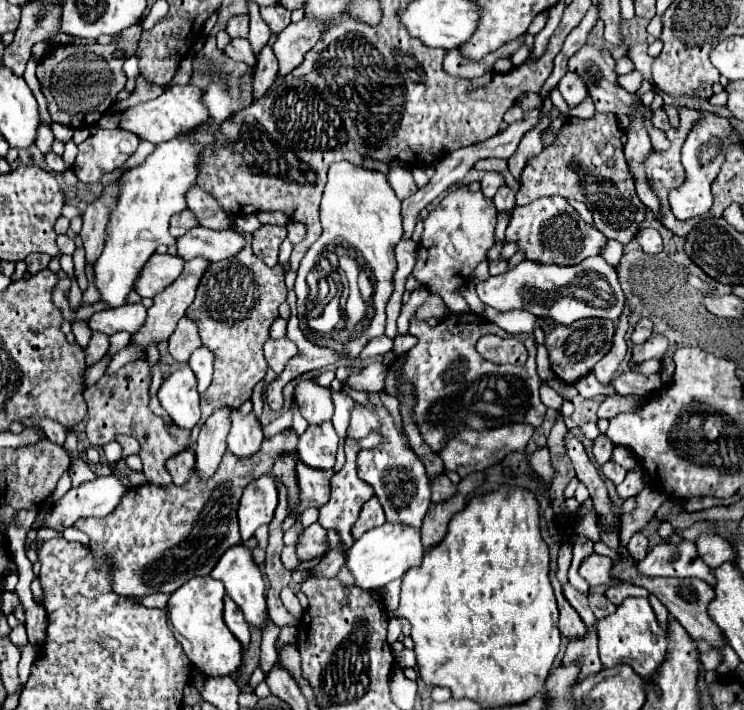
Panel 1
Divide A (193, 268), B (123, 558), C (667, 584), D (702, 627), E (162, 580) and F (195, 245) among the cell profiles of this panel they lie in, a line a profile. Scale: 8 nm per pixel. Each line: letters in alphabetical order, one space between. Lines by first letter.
A
B E
C D
F

